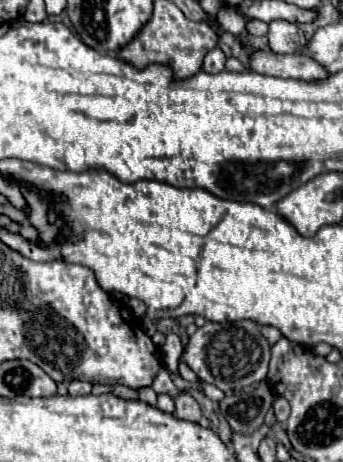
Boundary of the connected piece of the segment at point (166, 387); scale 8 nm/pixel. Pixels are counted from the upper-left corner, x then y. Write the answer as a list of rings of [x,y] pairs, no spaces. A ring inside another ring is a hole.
[[[162,369],[162,371],[156,375],[156,379],[154,379],[154,383],[152,383],[152,389],[154,389],[156,393],[166,393],[166,395],[170,395],[170,397],[178,397],[178,395],[180,395],[180,389],[172,383],[170,373],[168,373],[166,369]]]

